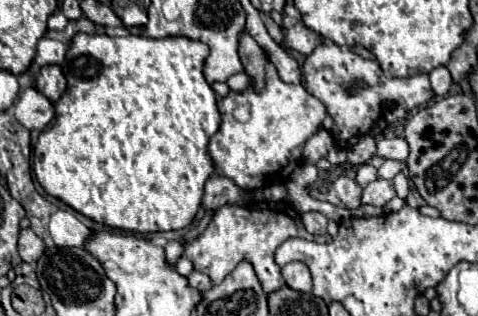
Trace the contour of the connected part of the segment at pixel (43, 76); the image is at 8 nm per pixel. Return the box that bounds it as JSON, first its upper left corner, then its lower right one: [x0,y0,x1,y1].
[35,64,67,102]

